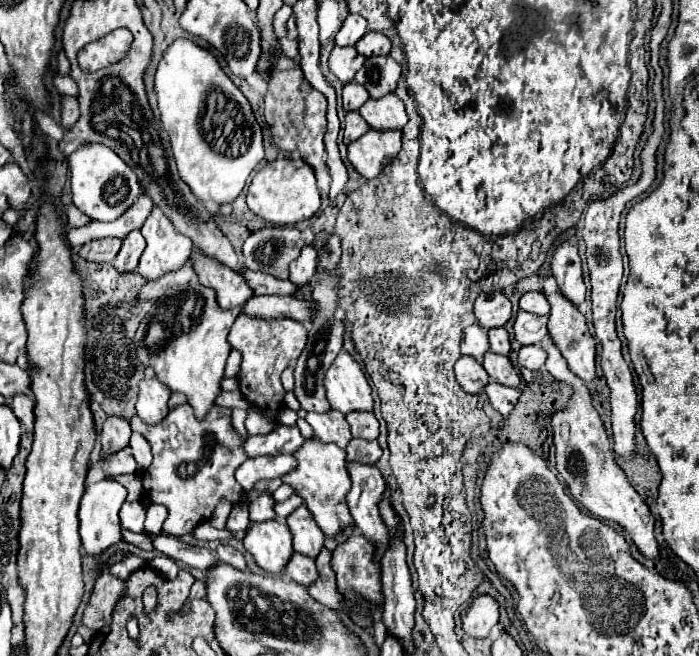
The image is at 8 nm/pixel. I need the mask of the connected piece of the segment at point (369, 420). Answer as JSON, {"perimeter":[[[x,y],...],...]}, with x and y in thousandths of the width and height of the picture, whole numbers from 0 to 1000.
{"perimeter":[[[496,630],[494,633],[496,645],[502,648],[502,660],[505,666],[516,666],[516,669],[539,669],[542,666],[542,642],[536,639],[534,630]]]}

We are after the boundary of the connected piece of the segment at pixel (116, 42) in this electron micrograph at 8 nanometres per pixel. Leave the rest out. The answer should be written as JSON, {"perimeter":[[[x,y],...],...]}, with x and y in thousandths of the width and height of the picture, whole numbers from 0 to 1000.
{"perimeter":[[[173,44],[170,50],[156,50],[147,59],[122,69],[113,78],[116,105],[119,108],[142,108],[147,102],[176,93],[176,84],[182,84],[187,63],[190,63],[187,50],[182,44]]]}

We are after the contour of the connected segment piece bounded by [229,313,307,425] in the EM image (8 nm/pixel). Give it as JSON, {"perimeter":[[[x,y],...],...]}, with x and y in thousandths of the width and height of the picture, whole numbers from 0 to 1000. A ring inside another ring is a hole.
{"perimeter":[[[345,477],[328,508],[328,523],[333,532],[345,535],[348,550],[345,550],[345,566],[342,566],[342,593],[348,605],[373,623],[385,642],[399,648],[399,627],[402,627],[402,611],[408,602],[408,593],[402,587],[402,569],[413,559],[419,547],[428,544],[439,523],[439,502],[416,486],[365,486],[353,483]]]}

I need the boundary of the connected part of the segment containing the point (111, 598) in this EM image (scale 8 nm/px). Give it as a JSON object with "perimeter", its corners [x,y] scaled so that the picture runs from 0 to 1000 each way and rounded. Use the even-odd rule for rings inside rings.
{"perimeter":[[[147,870],[147,877],[136,889],[133,907],[122,925],[117,950],[136,963],[157,953],[162,928],[179,910],[179,904],[182,904],[179,883],[170,883],[162,873]]]}

